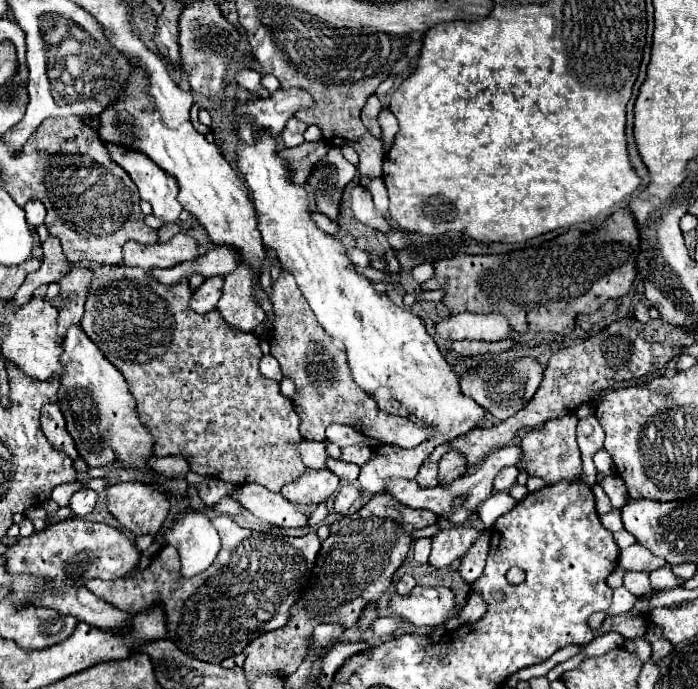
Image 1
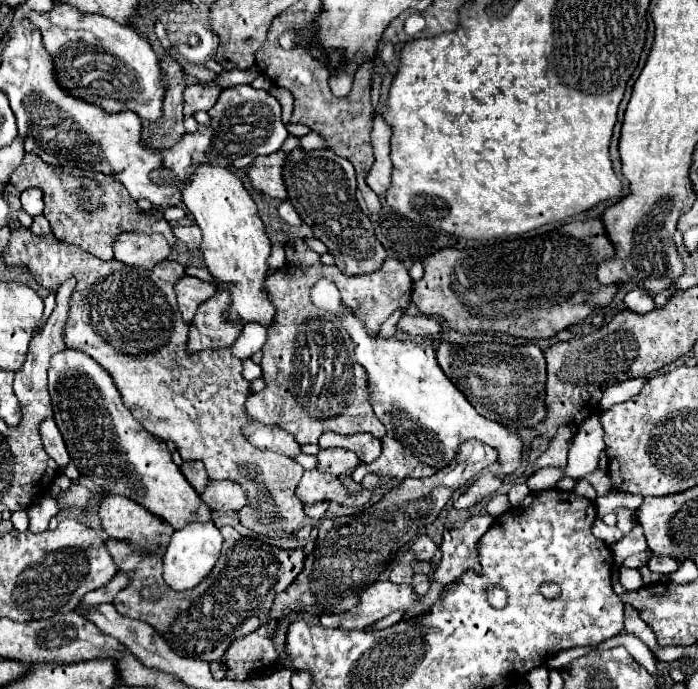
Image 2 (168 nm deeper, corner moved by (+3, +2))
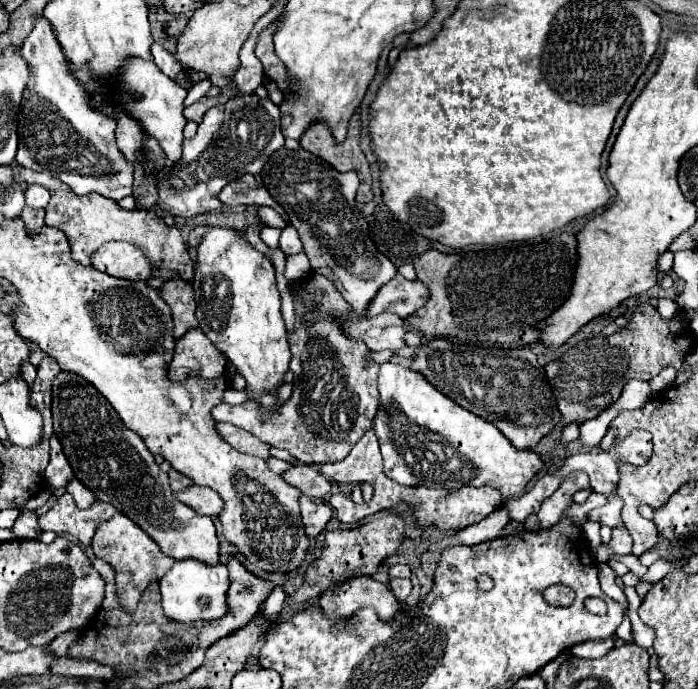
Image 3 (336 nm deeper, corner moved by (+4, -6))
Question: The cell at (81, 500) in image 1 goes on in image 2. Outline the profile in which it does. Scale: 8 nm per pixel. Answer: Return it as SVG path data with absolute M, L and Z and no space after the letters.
M46 495L41 499L35 499L35 503L29 505L27 513L29 513L29 531L41 533L41 531L47 531L49 519L59 513L59 505L55 503L52 496Z

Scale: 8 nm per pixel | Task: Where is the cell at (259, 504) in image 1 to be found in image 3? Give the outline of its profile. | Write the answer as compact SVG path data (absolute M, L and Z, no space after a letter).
M188 487L188 491L180 491L176 493L176 499L182 499L182 503L190 505L192 509L198 511L198 515L208 515L208 517L218 517L224 509L224 501L222 497L208 489L208 487Z

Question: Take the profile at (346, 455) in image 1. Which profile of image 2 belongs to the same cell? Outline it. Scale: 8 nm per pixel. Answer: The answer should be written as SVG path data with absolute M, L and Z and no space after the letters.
M325 449L325 451L319 451L315 455L315 459L317 459L319 471L325 471L335 477L339 477L359 465L357 455L353 451L345 451L345 449Z

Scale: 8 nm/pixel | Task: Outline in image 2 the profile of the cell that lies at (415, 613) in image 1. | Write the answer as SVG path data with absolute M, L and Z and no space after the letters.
M377 581L373 587L367 587L361 593L361 603L357 603L357 611L347 611L345 615L323 615L321 625L349 629L347 623L353 619L353 625L357 623L357 629L365 629L393 611L411 611L415 605L419 605L419 601L421 599L415 597L411 585Z

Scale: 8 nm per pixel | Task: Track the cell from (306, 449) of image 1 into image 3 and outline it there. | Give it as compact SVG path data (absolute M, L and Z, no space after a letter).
M218 423L216 425L220 435L232 445L236 447L238 451L244 451L248 455L258 455L262 459L270 459L270 445L264 443L262 439L258 439L256 435L248 433L248 431L242 431L240 427L234 427L230 423Z

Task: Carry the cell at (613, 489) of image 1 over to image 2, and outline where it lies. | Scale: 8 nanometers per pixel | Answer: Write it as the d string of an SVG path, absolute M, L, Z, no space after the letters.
M597 469L597 471L593 471L593 473L589 473L587 477L583 477L583 479L587 479L593 487L595 487L595 491L597 491L597 495L605 495L607 491L609 491L609 475L607 475L607 471L603 471L603 469Z

